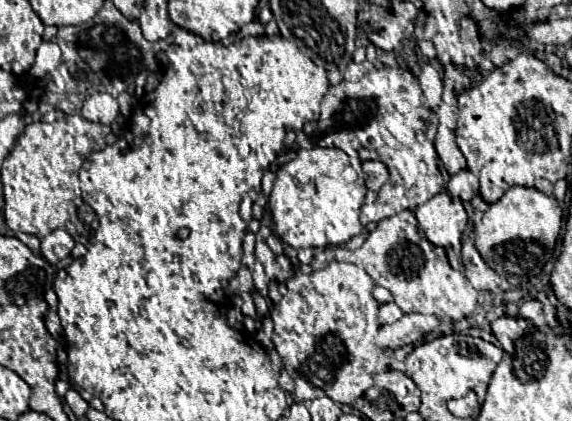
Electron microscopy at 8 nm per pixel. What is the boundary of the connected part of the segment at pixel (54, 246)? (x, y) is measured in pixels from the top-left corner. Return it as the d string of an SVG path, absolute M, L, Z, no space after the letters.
M56 229L56 231L48 233L46 237L42 237L42 247L40 249L42 249L42 255L50 263L56 263L56 261L68 257L70 251L72 251L72 247L74 247L74 241L68 235L68 231Z

